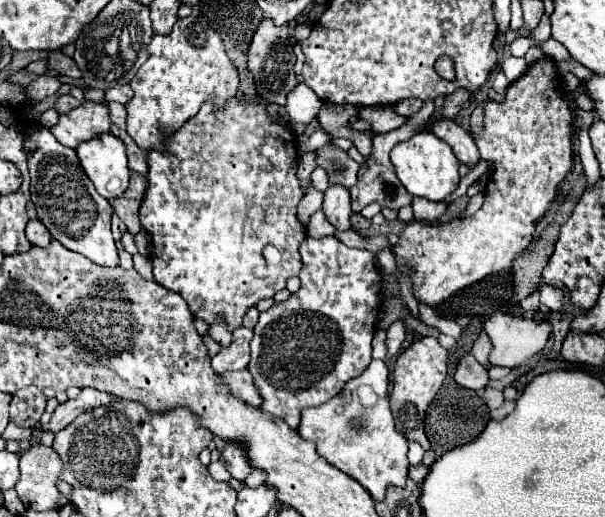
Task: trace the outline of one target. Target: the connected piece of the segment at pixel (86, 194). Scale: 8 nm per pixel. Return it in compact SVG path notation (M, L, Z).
M33 126L27 134L29 156L29 172L31 172L31 200L37 208L39 220L45 224L53 240L61 242L65 248L87 256L91 262L115 268L119 266L119 256L115 248L115 240L111 236L111 204L93 188L93 182L87 180L85 172L81 172L81 164L77 160L75 150L65 148L55 140L55 136L43 128Z

